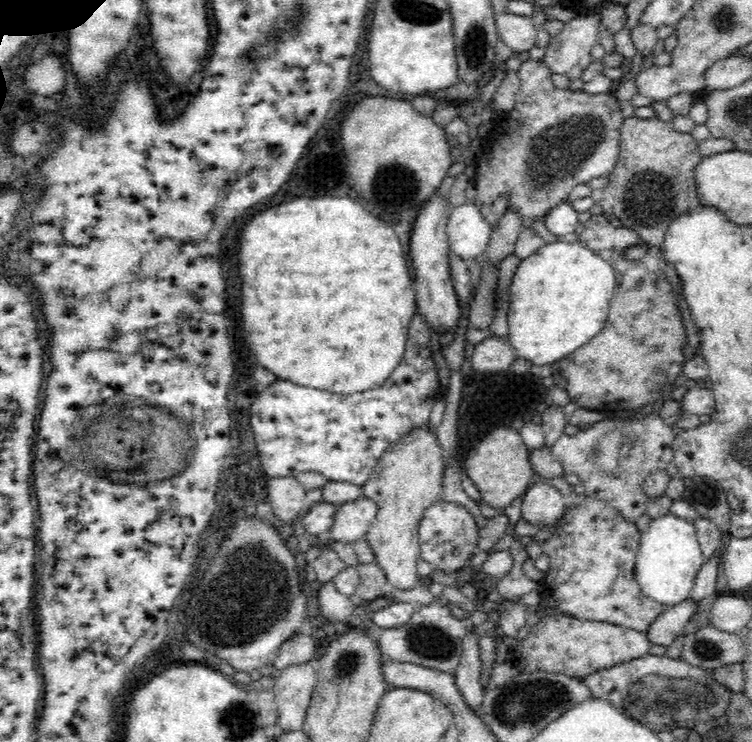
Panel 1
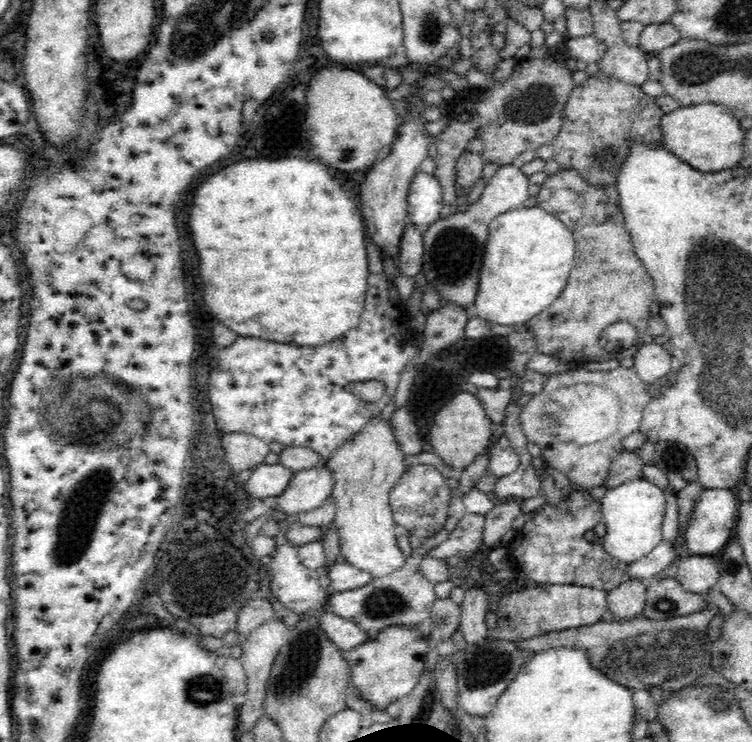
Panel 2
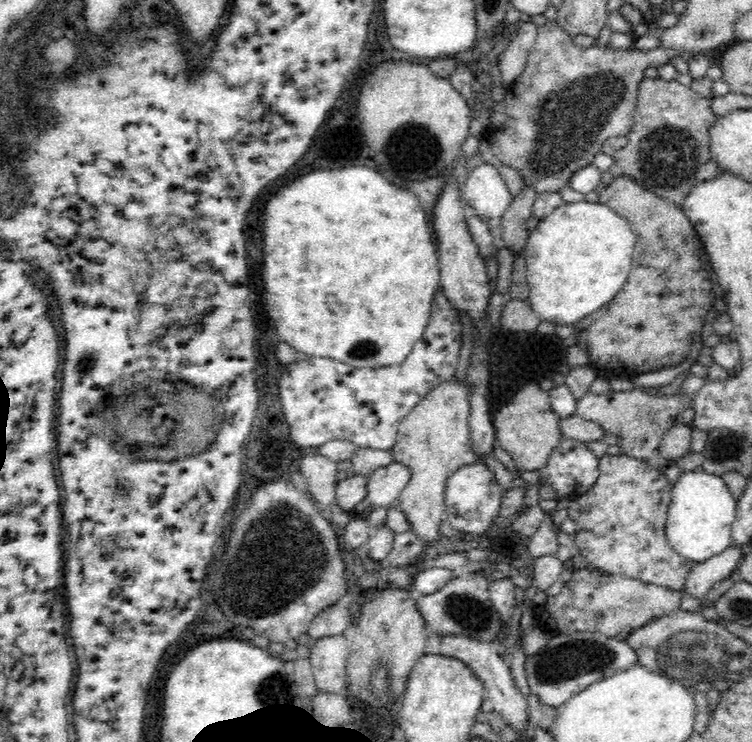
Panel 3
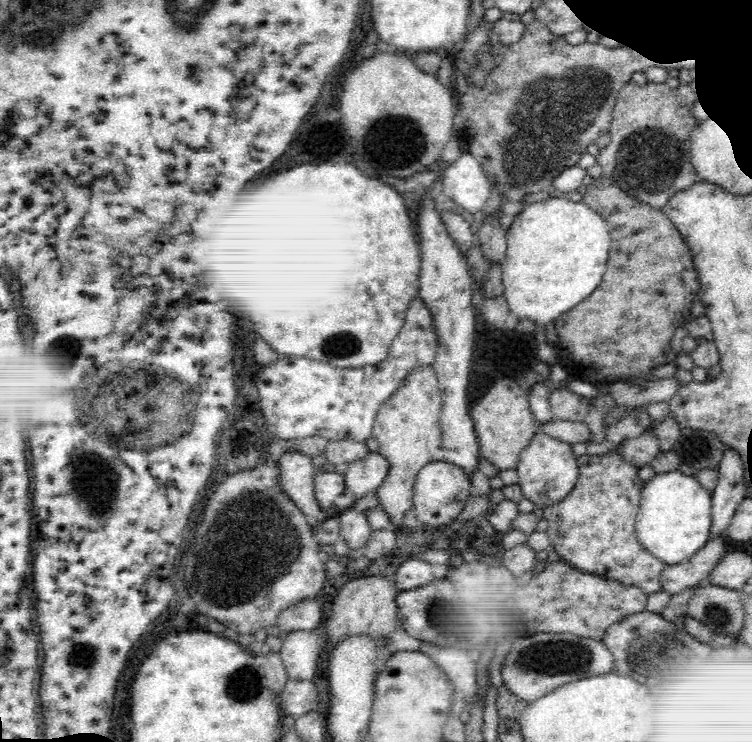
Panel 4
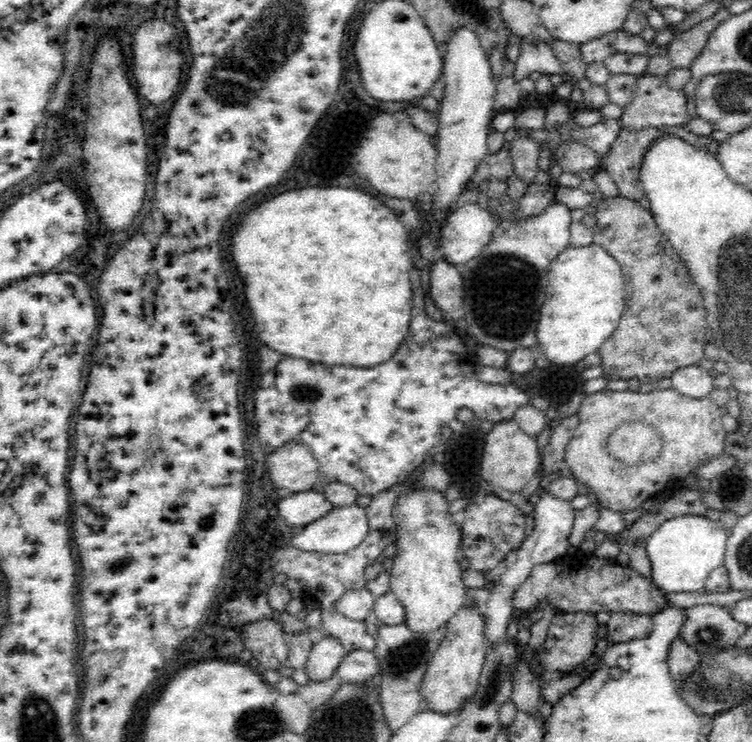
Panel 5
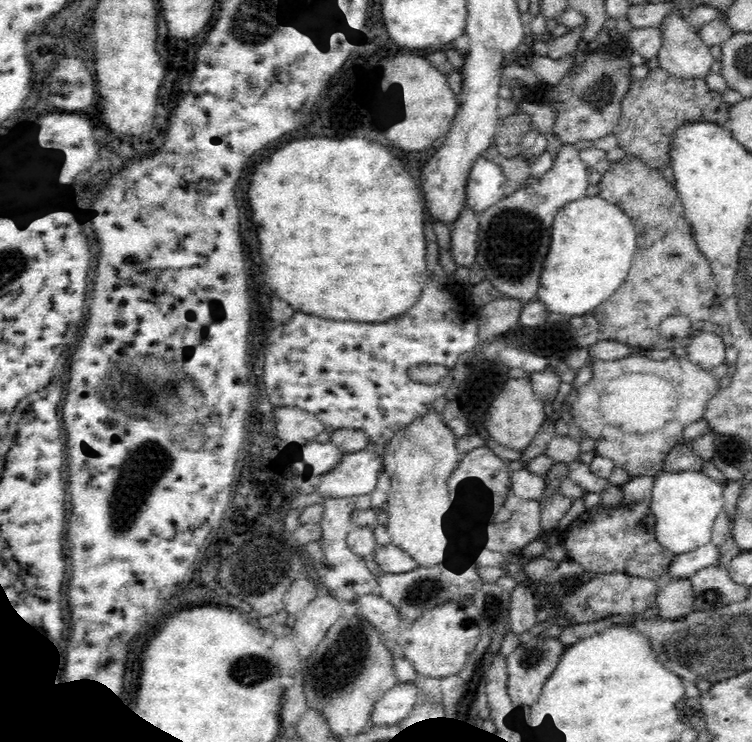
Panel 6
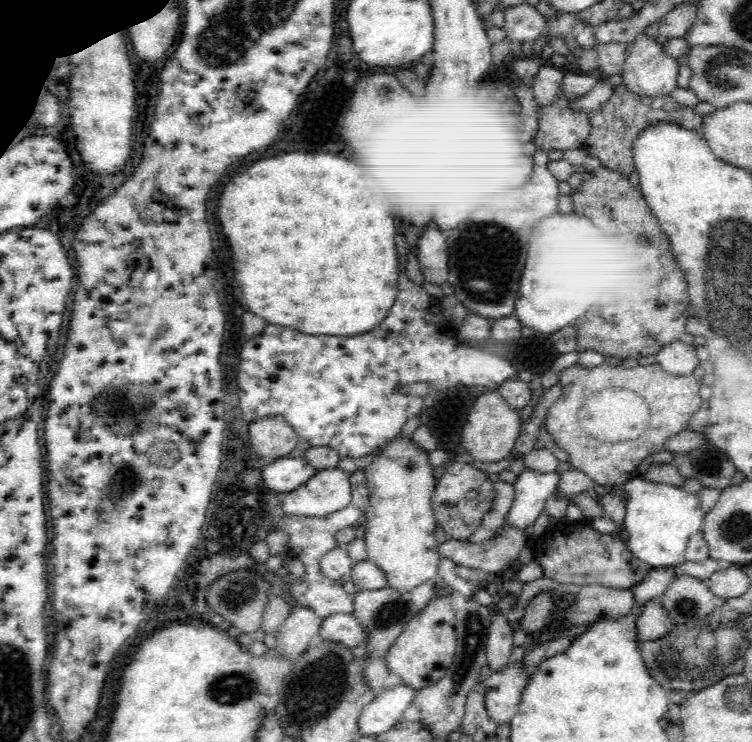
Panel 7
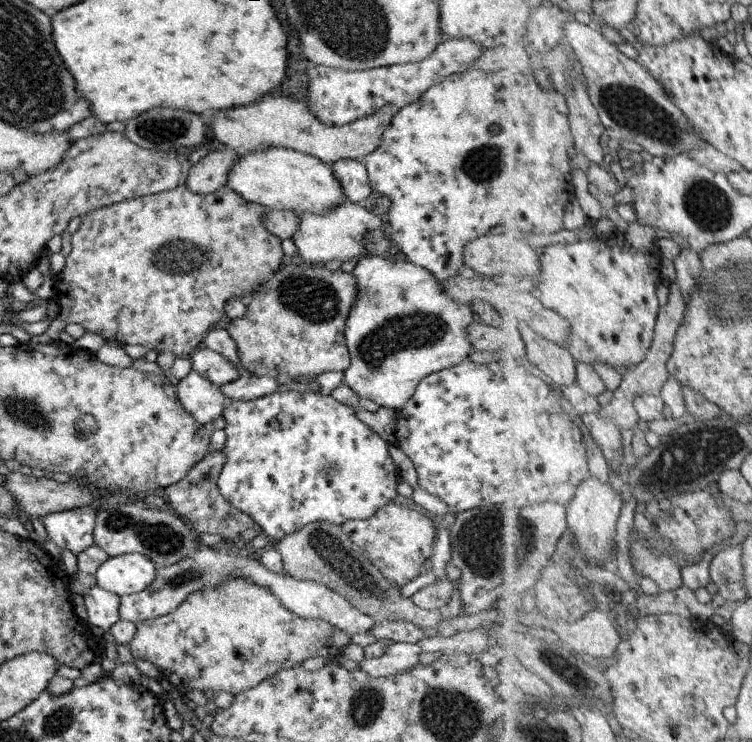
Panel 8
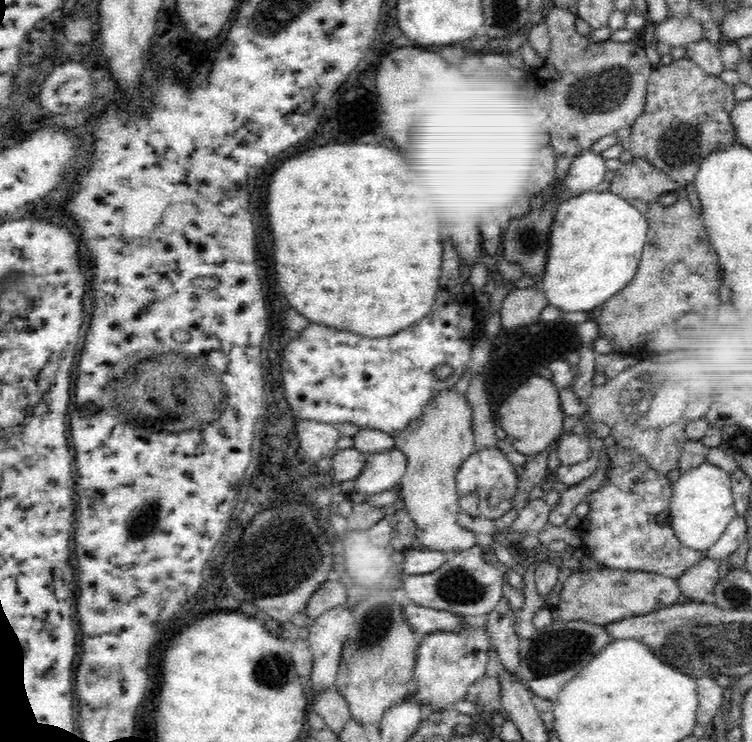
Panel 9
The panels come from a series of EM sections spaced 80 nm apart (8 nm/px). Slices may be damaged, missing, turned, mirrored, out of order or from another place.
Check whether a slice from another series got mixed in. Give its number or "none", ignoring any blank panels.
8

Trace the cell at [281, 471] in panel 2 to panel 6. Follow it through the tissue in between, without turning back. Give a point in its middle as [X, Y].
[317, 458]

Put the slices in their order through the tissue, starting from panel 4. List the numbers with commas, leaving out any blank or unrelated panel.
4, 3, 1, 9, 2, 6, 7, 5

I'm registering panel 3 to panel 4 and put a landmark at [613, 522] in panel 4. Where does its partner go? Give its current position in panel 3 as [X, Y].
[642, 521]

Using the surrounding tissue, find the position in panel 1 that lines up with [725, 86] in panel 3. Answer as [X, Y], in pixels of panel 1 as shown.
[710, 130]

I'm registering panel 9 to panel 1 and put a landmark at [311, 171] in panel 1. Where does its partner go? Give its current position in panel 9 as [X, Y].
[343, 120]

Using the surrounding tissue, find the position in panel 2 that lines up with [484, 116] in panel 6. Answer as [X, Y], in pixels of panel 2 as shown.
[419, 132]

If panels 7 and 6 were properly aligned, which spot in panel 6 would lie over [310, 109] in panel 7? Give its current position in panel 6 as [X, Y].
[338, 92]

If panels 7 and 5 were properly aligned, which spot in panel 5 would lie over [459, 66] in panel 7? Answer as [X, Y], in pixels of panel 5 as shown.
[472, 98]

